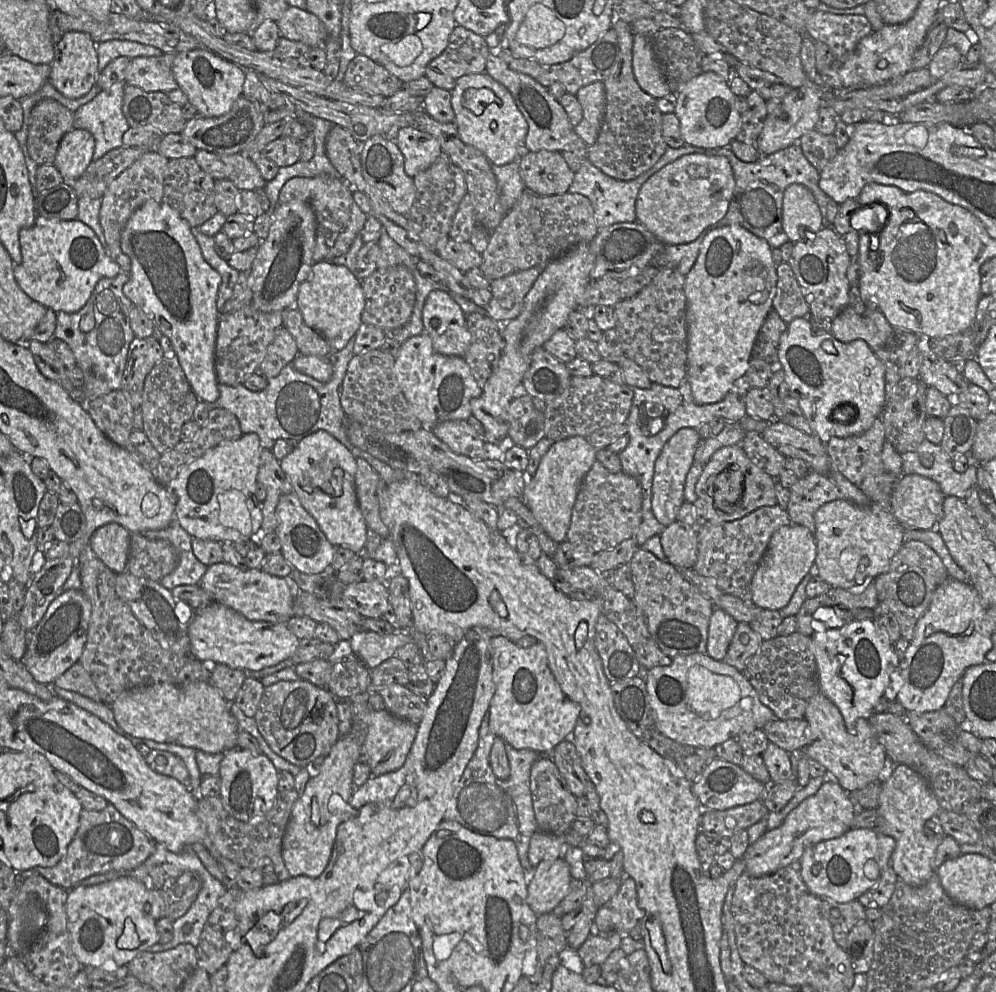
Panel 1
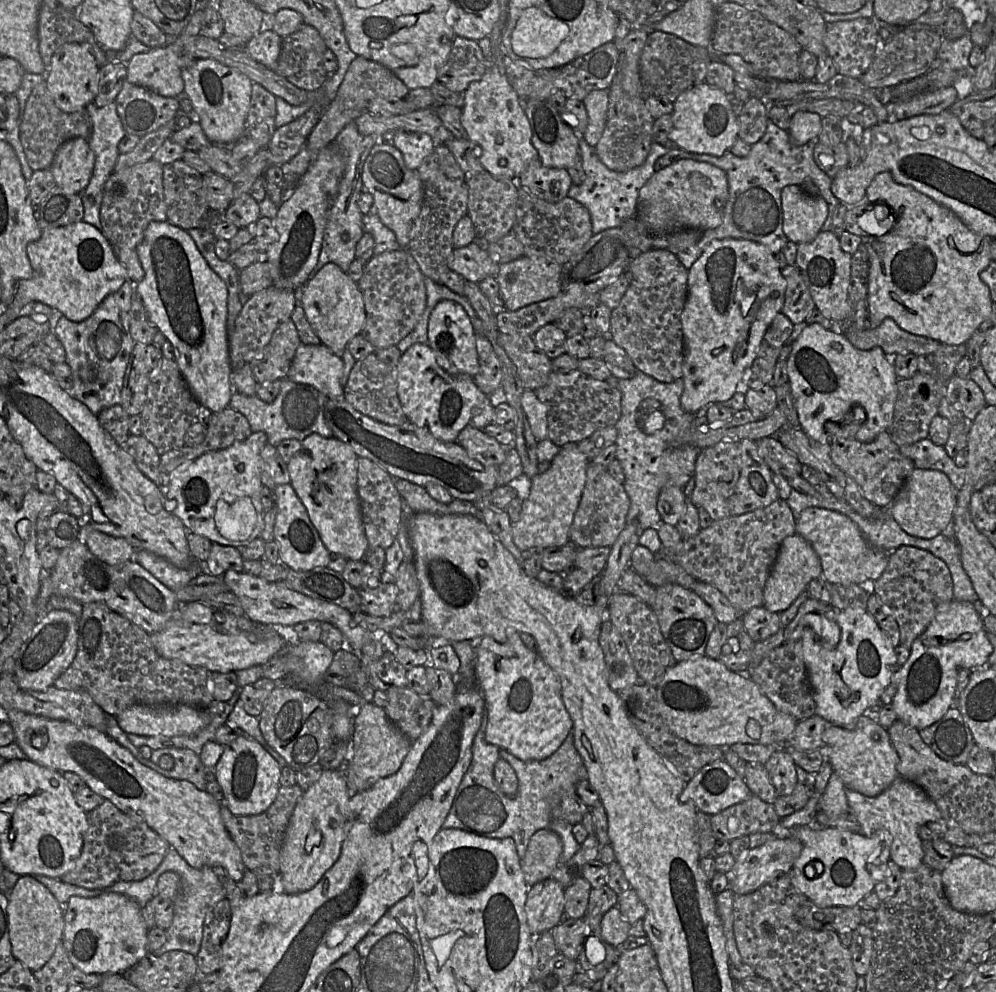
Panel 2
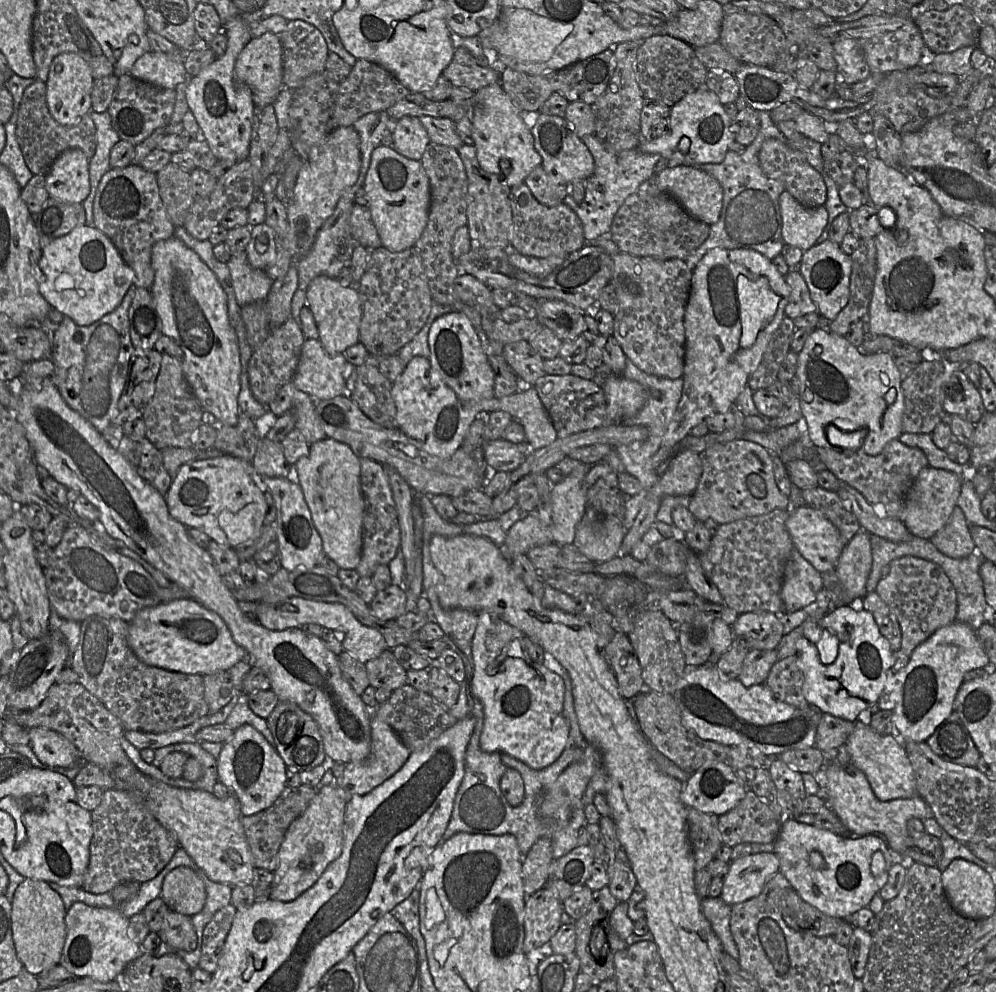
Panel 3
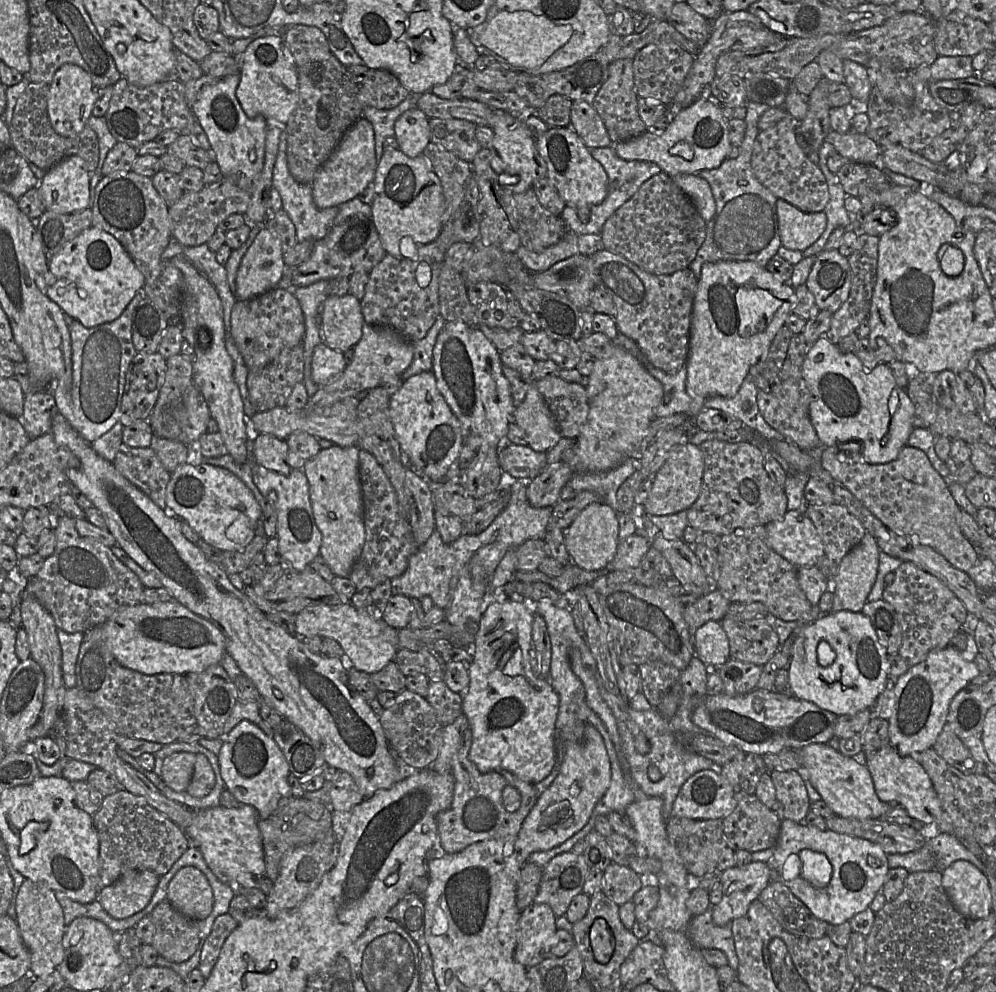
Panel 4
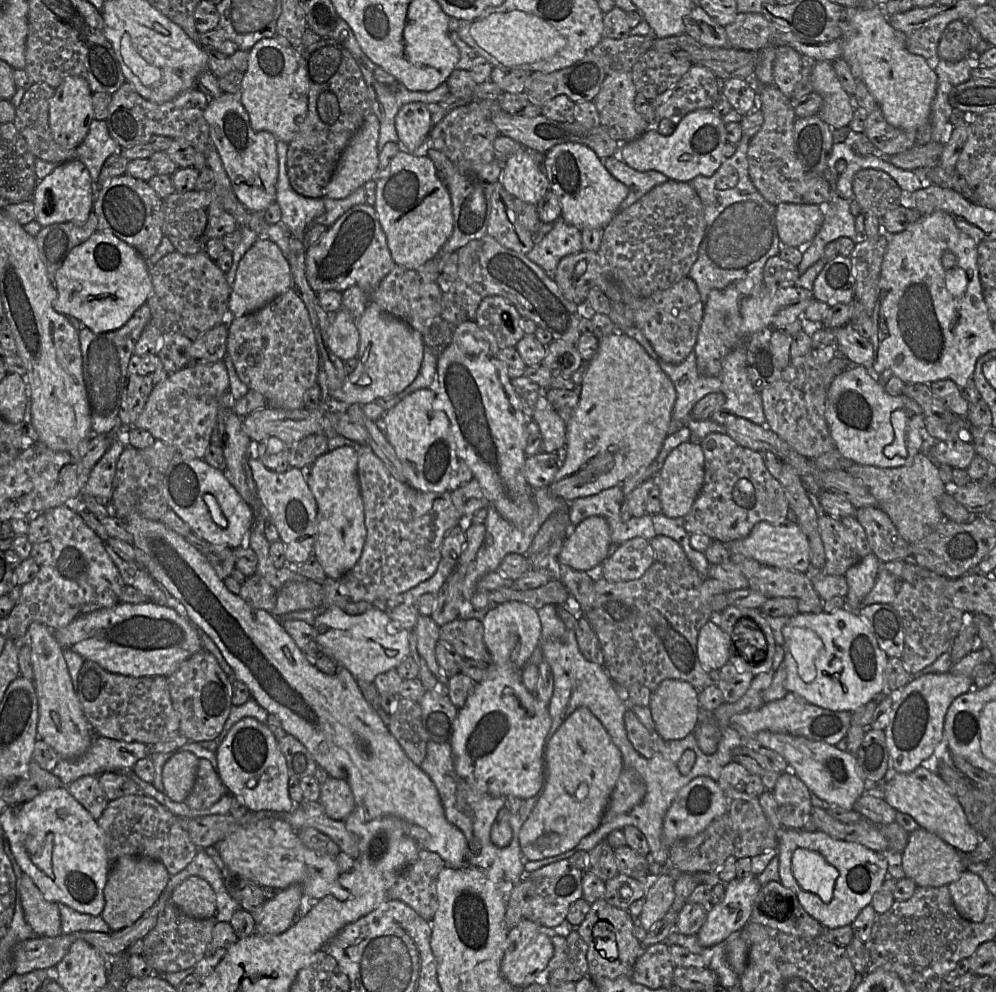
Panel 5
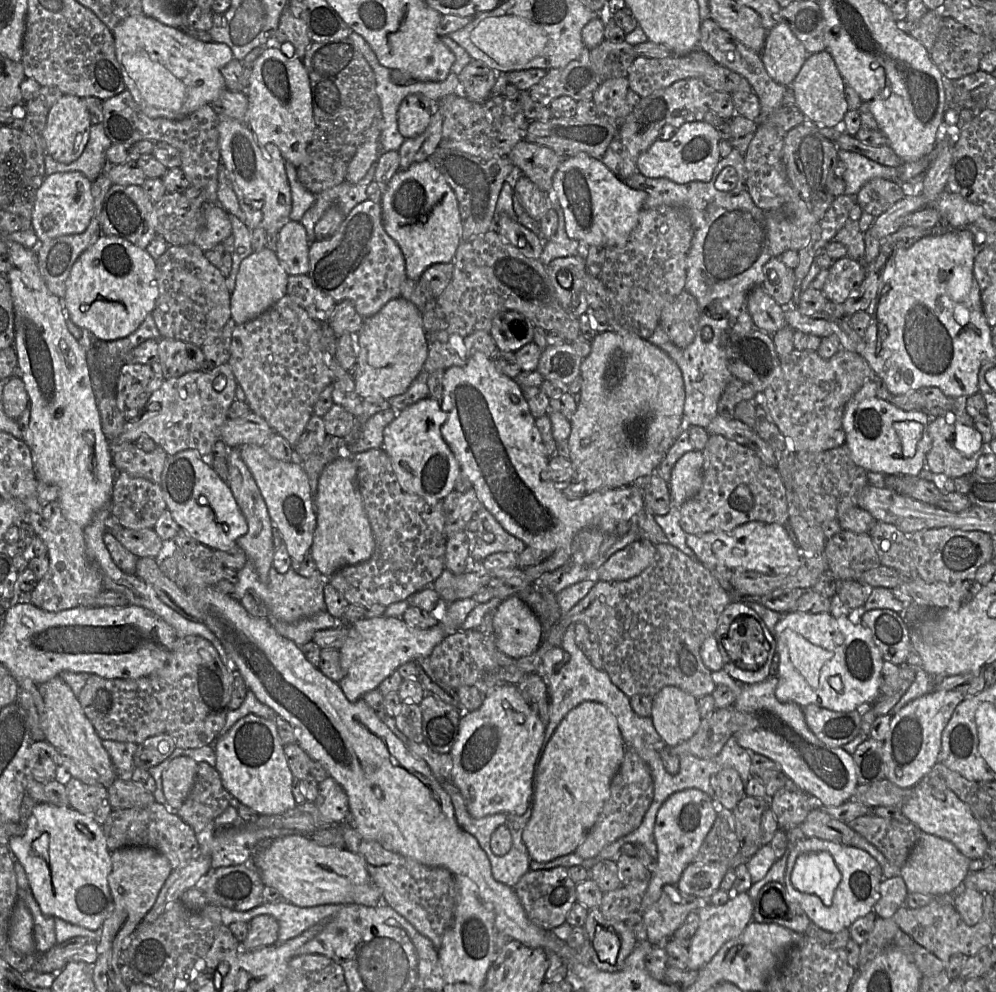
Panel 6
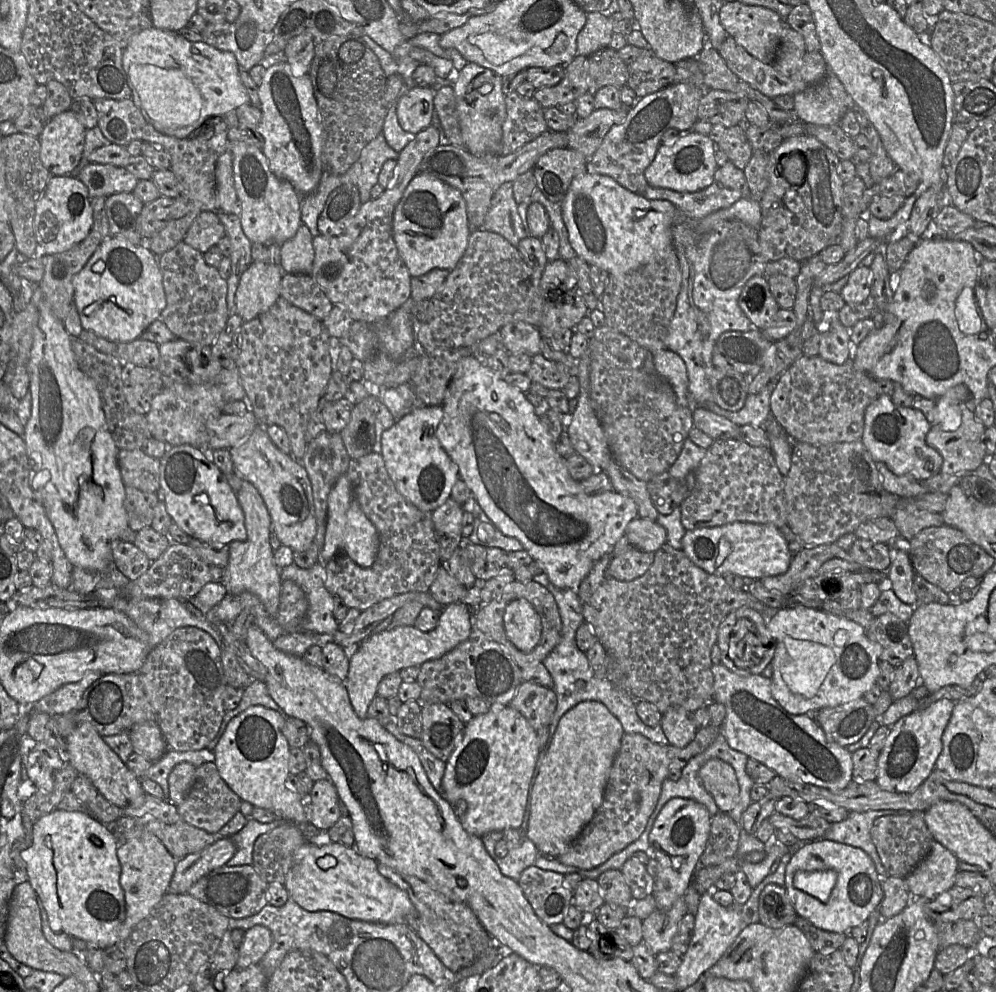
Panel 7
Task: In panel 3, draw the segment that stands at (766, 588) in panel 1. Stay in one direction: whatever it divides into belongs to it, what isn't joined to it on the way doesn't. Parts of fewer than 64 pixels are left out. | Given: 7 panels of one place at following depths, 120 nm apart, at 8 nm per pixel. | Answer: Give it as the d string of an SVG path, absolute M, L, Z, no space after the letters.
M794 548L785 567L781 588L785 614L812 608L821 589L821 574Z

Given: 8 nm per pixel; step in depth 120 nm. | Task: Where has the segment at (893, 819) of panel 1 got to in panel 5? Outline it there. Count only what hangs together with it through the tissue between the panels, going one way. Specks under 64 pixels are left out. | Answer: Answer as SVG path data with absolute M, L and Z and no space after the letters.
M760 731L755 736L761 746L780 754L793 772L810 792L829 805L852 810L856 800L865 793L866 782L858 774L858 763L854 755L821 741L809 740L788 733Z

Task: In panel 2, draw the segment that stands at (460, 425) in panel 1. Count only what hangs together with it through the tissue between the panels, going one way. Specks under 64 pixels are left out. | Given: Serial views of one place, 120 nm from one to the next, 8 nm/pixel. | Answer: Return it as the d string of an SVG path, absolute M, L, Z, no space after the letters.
M469 424L459 432L456 442L482 464L498 467L505 460L506 450L499 442Z

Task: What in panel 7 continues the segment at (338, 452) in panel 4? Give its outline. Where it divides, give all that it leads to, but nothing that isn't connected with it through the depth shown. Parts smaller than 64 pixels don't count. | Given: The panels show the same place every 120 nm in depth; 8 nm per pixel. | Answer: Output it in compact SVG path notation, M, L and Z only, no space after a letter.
M346 474L341 475L328 495L325 540L319 551L319 562L326 565L337 555L347 555L363 568L372 566L379 549L379 535L374 524L360 508Z

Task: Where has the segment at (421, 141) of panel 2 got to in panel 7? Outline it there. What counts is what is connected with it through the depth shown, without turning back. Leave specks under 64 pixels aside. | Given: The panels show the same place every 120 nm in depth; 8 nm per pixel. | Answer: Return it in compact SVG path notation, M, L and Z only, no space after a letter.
M414 86L396 101L396 114L402 129L416 135L435 123L435 90L432 87Z

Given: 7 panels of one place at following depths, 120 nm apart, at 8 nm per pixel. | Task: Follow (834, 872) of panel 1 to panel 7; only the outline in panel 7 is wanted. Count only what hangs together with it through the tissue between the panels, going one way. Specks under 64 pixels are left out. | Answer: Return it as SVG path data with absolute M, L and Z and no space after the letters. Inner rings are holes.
M826 839L805 842L804 846L792 855L785 873L785 889L797 915L819 929L846 934L867 920L874 910L879 909L884 898L882 881L873 860L864 850ZM823 870L834 870L837 873L837 882L827 903L822 903L794 887L796 872Z

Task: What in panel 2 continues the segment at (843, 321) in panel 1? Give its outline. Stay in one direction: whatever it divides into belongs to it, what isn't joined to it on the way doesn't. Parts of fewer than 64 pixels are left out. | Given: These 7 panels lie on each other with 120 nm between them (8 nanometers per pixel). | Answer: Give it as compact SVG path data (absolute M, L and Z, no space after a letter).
M885 318L876 328L857 330L851 324L843 334L857 349L879 347L890 358L899 354L934 354L940 342L902 330L893 319Z

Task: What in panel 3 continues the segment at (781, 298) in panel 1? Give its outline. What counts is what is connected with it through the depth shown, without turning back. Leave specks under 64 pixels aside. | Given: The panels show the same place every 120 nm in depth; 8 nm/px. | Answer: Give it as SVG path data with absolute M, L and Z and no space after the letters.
M798 270L789 271L785 275L785 281L791 290L785 307L786 317L793 320L817 311L817 305L812 301L807 284Z

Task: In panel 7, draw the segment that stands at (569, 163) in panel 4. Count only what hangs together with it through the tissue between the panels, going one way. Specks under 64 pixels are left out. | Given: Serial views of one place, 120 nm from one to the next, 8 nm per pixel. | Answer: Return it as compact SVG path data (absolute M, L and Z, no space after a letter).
M587 171L573 179L561 203L569 240L577 256L589 265L605 269L610 275L621 275L638 269L661 252L672 249L671 227L681 213L667 200L650 200L631 192L613 178Z

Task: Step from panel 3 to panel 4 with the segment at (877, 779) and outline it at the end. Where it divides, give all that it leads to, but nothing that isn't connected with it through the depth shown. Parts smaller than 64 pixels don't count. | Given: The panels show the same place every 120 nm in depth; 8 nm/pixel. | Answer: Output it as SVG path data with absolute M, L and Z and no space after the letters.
M887 745L875 753L867 753L865 757L865 766L871 774L875 793L881 801L902 806L911 818L924 824L935 824L941 833L954 834L952 821L943 810L930 777L911 756L902 756L891 745Z

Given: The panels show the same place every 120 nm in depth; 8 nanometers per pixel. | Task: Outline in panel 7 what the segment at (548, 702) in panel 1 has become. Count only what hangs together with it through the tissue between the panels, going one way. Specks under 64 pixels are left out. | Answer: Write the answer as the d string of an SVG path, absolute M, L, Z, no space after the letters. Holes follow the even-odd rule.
M526 599L513 600L506 606L503 624L510 642L523 653L530 653L540 642L541 619ZM492 704L487 713L474 716L465 725L462 741L446 762L441 795L449 803L458 800L466 802L467 809L459 818L468 833L482 837L489 832L521 826L539 752L537 731L510 705Z

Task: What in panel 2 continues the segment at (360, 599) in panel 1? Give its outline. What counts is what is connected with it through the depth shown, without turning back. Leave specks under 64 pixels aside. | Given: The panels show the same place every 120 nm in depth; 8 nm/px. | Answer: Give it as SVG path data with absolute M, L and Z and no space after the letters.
M380 583L376 588L358 589L361 610L371 616L389 616L397 608L398 588L395 583Z

